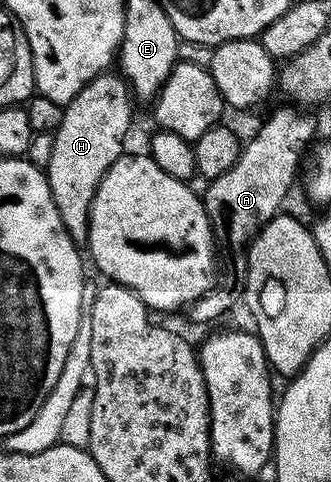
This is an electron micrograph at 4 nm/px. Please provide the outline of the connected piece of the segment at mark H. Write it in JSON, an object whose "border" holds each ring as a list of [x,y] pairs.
{"border":[[[103,73],[88,81],[61,112],[62,120],[52,131],[52,157],[48,157],[46,180],[52,201],[75,243],[85,244],[90,228],[92,197],[108,169],[127,150],[126,134],[134,119],[134,103],[129,83],[121,74]]]}

